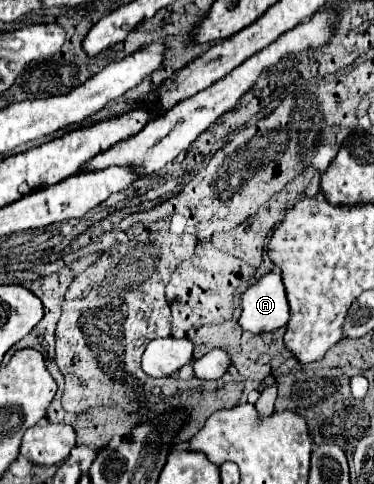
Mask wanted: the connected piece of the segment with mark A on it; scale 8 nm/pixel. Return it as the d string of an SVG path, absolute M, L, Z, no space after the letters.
M270 272L242 294L240 326L252 334L272 332L288 324L290 308L282 276Z

